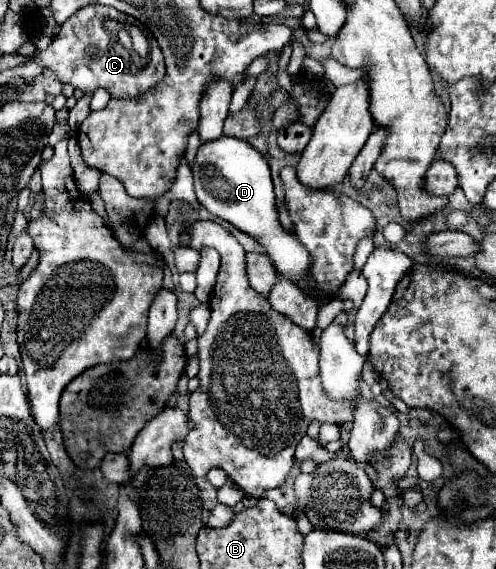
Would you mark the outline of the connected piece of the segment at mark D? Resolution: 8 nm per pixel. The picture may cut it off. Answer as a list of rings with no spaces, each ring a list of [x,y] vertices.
[[[221,136],[213,142],[203,142],[195,154],[193,178],[195,178],[195,194],[203,208],[231,222],[239,230],[255,236],[265,246],[265,254],[271,256],[279,274],[295,282],[307,296],[311,298],[319,296],[313,286],[301,280],[301,276],[305,276],[305,272],[309,270],[311,262],[309,254],[307,250],[303,250],[303,246],[291,232],[285,232],[281,228],[275,208],[269,164],[249,142],[229,136]]]

